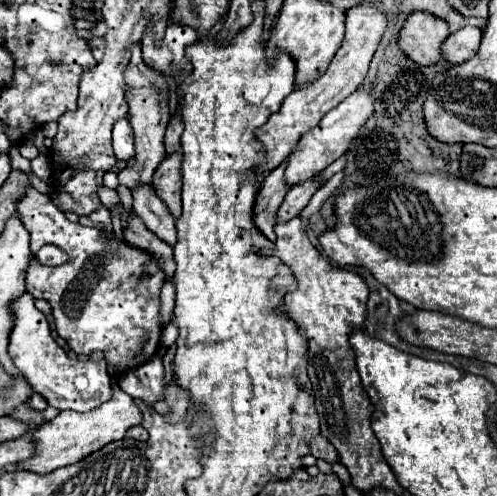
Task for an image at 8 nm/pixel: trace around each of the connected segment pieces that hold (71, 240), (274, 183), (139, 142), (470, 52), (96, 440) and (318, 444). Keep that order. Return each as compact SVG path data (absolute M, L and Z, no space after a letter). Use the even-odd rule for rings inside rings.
M27 187L25 195L17 201L17 217L23 221L23 227L31 235L31 265L27 267L25 275L25 289L35 299L45 299L55 317L55 331L61 339L67 341L67 345L75 353L105 353L105 359L109 363L109 371L115 375L121 375L129 369L135 369L137 365L149 361L161 343L161 323L159 323L159 293L163 287L163 271L153 261L153 257L145 251L133 249L127 243L119 243L117 239L109 241L105 233L101 233L95 227L83 227L79 223L71 223L49 199L49 195L39 193L35 187ZM43 245L57 245L63 251L67 251L73 259L69 265L63 267L45 267L35 259L35 253Z
M281 163L277 169L273 169L269 175L265 175L257 199L255 199L255 207L253 207L253 215L255 215L255 227L259 227L259 231L269 239L275 241L275 215L277 209L285 197L285 193L289 191L289 187L283 183L283 171L285 171L285 163Z
M135 45L131 49L131 63L125 71L125 81L131 87L127 91L127 101L129 101L131 127L135 131L135 161L133 161L133 165L119 171L119 183L129 187L129 189L139 187L139 185L149 185L151 187L153 173L157 171L159 163L165 157L163 137L165 137L165 127L171 119L171 115L169 115L169 85L161 75L157 75L153 69L149 69L143 63L139 45Z
M463 27L455 33L451 33L443 41L443 59L451 65L459 65L469 61L479 51L481 41L481 29L477 27Z
M115 387L113 399L103 403L103 407L97 407L95 411L87 413L75 413L75 411L59 411L59 415L47 423L43 423L35 433L35 455L23 463L7 467L7 471L35 471L39 475L47 475L59 467L67 467L73 463L79 463L93 451L99 451L111 441L119 441L125 437L129 427L135 427L141 423L141 411L133 403L133 397L129 397L125 391Z
M321 435L315 437L315 439L309 443L309 447L311 447L311 455L317 457L317 459L323 459L323 461L327 461L327 463L337 463L337 461L339 461L335 447L331 447L331 445L327 443L327 439L323 439Z

